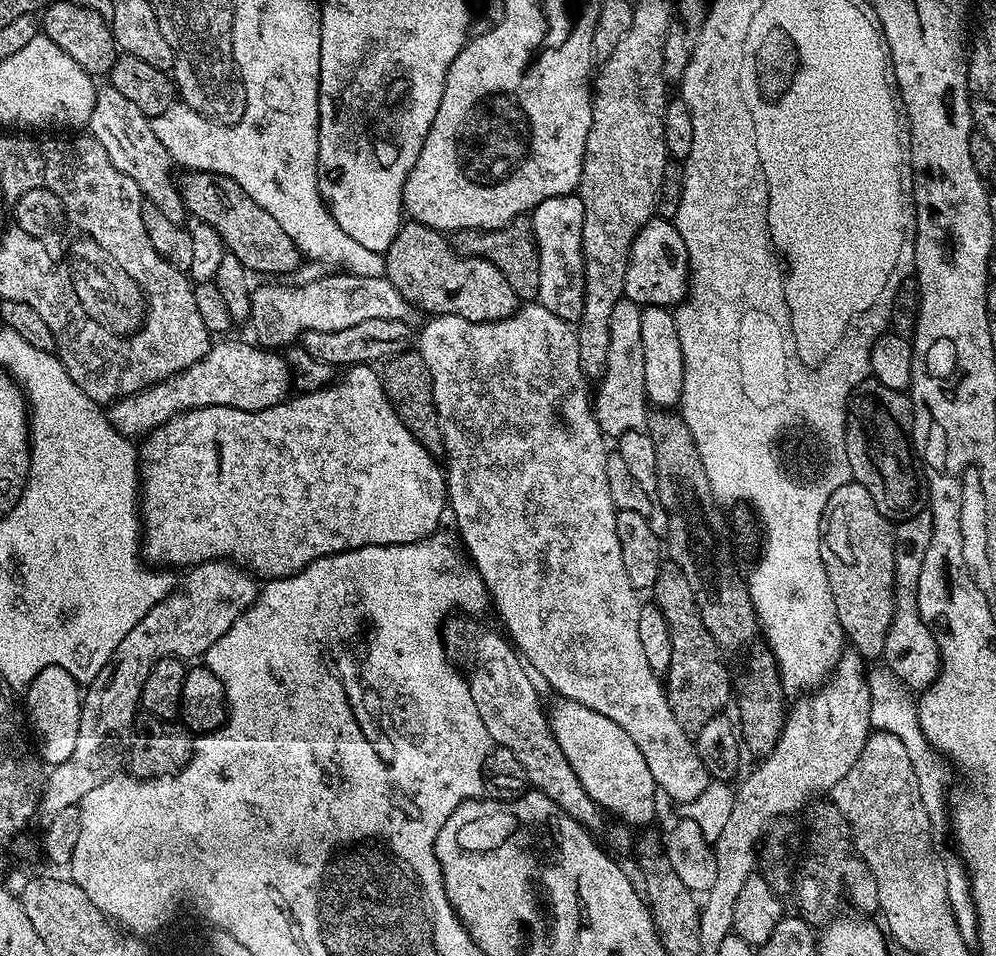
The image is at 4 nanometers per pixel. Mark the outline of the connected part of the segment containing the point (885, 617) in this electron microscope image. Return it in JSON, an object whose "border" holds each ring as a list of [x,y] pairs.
{"border":[[[849,482],[846,486],[838,486],[838,490],[830,494],[820,533],[820,557],[826,570],[826,578],[830,582],[834,606],[847,643],[868,662],[876,662],[883,657],[886,634],[894,618],[893,531],[893,521],[887,520],[878,510],[878,506],[874,506],[874,498],[866,494],[866,486]]]}

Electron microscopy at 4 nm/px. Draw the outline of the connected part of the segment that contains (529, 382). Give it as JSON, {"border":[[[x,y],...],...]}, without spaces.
{"border":[[[539,302],[525,303],[510,318],[502,318],[498,322],[466,322],[466,318],[458,318],[457,316],[432,316],[429,324],[425,326],[421,332],[418,332],[418,351],[421,358],[426,362],[426,370],[428,377],[432,383],[432,401],[436,407],[438,414],[438,422],[440,423],[440,442],[442,445],[442,464],[446,469],[446,479],[448,482],[448,502],[450,505],[450,516],[456,519],[455,531],[458,533],[459,543],[462,545],[463,551],[472,562],[472,567],[476,569],[480,575],[480,581],[484,584],[485,593],[492,596],[492,604],[496,607],[496,612],[500,615],[500,620],[504,623],[503,631],[506,633],[507,639],[511,641],[521,657],[534,669],[542,674],[548,683],[552,692],[556,691],[557,697],[565,700],[573,700],[582,706],[588,706],[590,710],[596,710],[598,714],[604,714],[606,718],[610,718],[610,722],[618,722],[618,726],[622,726],[622,730],[626,730],[626,734],[630,734],[630,738],[634,738],[634,746],[638,746],[638,750],[642,750],[642,754],[646,758],[646,766],[650,766],[650,774],[654,774],[654,782],[657,789],[661,793],[664,792],[672,800],[677,800],[680,806],[685,806],[693,802],[710,783],[710,777],[706,766],[702,766],[702,758],[698,758],[696,753],[696,745],[693,737],[682,730],[682,726],[678,726],[678,722],[674,718],[674,714],[668,705],[668,693],[665,685],[662,683],[661,677],[654,674],[654,670],[650,670],[650,662],[646,662],[646,654],[642,651],[642,641],[638,639],[638,610],[640,609],[642,600],[638,598],[637,588],[630,582],[630,577],[626,575],[626,566],[622,563],[622,546],[618,542],[618,522],[616,521],[616,513],[618,509],[614,506],[614,502],[610,498],[610,485],[606,483],[606,462],[608,461],[609,445],[606,446],[606,437],[601,432],[598,422],[596,421],[596,413],[594,411],[593,401],[590,399],[590,392],[584,389],[584,380],[586,381],[586,373],[584,367],[580,365],[580,343],[576,337],[576,328],[569,321],[558,318],[558,314],[550,314],[550,310],[546,310],[546,306],[542,306]]]}

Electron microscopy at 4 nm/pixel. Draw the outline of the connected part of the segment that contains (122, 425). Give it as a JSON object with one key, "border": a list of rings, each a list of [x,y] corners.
{"border":[[[224,340],[221,344],[220,341],[213,343],[207,354],[194,362],[194,366],[153,384],[151,388],[135,392],[133,396],[115,401],[110,408],[110,419],[123,436],[143,438],[180,412],[210,406],[257,412],[283,404],[292,391],[292,369],[279,351],[259,347],[252,342],[243,344],[240,340]]]}

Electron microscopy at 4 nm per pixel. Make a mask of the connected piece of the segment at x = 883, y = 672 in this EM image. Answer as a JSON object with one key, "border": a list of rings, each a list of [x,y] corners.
{"border":[[[876,666],[867,673],[868,689],[870,690],[870,722],[872,728],[878,732],[894,734],[906,746],[906,754],[914,766],[914,774],[918,782],[918,790],[922,798],[922,804],[926,806],[926,814],[932,823],[933,833],[940,834],[946,828],[946,804],[944,808],[944,783],[948,780],[948,768],[945,757],[933,748],[932,744],[922,734],[917,705],[910,697],[909,689],[901,684],[899,678],[886,666]]]}

